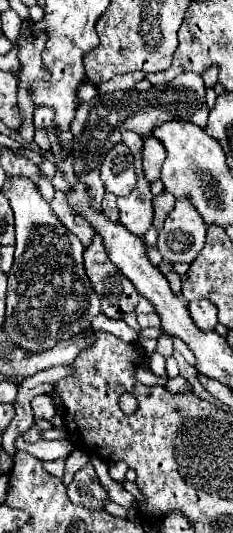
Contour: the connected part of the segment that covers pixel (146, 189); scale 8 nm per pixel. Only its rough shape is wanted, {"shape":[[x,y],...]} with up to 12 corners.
{"shape":[[136,156],[136,188],[118,198],[120,224],[144,236],[152,226],[150,182]]}

